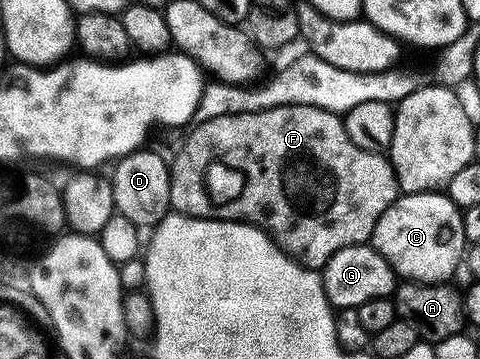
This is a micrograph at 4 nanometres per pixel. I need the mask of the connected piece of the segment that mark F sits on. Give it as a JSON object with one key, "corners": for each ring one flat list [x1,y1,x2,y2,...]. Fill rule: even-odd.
{"corners":[[284,104,278,108,272,108,271,110,259,110,258,112,244,112,243,114,223,114,219,118,211,118,207,122,197,124,194,127,194,132,190,134,189,141,182,146,177,152,177,157,172,157,171,167,169,169,169,177,171,178,171,208,172,211,181,212,184,216,198,216,204,220,236,220,243,224,252,224,255,228,260,228,261,231,269,235,269,239,277,245,281,251,298,264,302,264,304,268,312,268,314,270,324,269,325,263,339,250,343,250,347,246,355,246,356,244,369,244,373,238,373,231,375,230,375,222,379,222,381,215,392,206,399,195,399,189,397,186,397,175,393,169,393,165,389,163,388,159,380,152,372,152,371,150,363,150,359,146,355,146,355,142,351,142,351,138,347,138,347,130,345,129,344,119,338,113,328,112,322,108,316,108,313,104]]}

